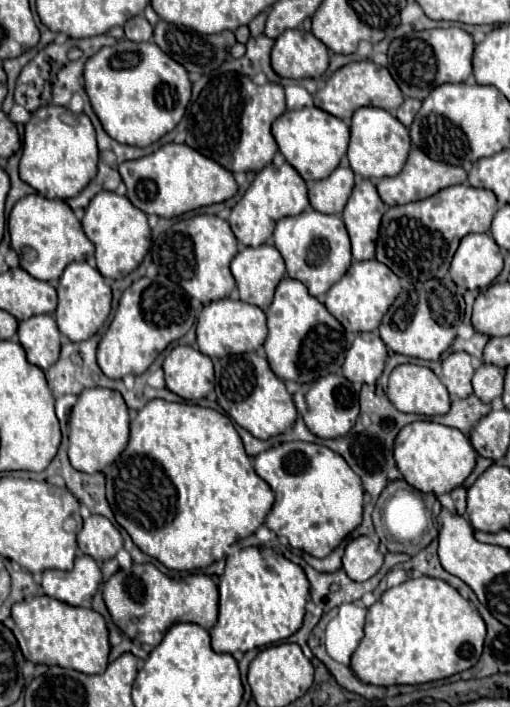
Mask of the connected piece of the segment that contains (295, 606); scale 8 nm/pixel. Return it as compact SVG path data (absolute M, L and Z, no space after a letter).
M245 547L226 557L223 577L218 584L217 625L211 629L215 653L235 653L277 643L291 637L303 623L309 581L303 569L283 555L261 547Z

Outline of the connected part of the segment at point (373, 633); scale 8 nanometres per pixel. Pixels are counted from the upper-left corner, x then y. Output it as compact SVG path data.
M431 577L409 579L397 587L387 589L381 595L381 599L367 609L365 637L351 657L351 669L361 681L381 687L401 683L403 685L429 683L473 667L483 651L483 641L485 641L485 621L481 619L479 611L471 609L471 605L457 593L457 589L453 589L441 579Z

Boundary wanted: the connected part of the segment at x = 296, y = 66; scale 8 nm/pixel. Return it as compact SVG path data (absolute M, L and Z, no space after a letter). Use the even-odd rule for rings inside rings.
M289 29L275 39L271 51L271 67L279 77L321 77L327 65L327 47L313 33L303 29Z

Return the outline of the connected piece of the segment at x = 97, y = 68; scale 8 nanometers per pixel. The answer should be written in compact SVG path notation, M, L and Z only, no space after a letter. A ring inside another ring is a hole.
M119 41L113 47L99 49L87 63L83 71L85 79L85 91L91 101L91 107L95 115L99 117L103 129L109 137L113 137L121 145L133 145L133 147L147 147L155 141L159 141L165 133L173 131L177 123L183 119L187 111L187 103L191 99L191 81L189 73L183 65L175 63L167 53L163 53L155 43L131 43L131 41ZM125 53L135 55L135 59L123 59Z

